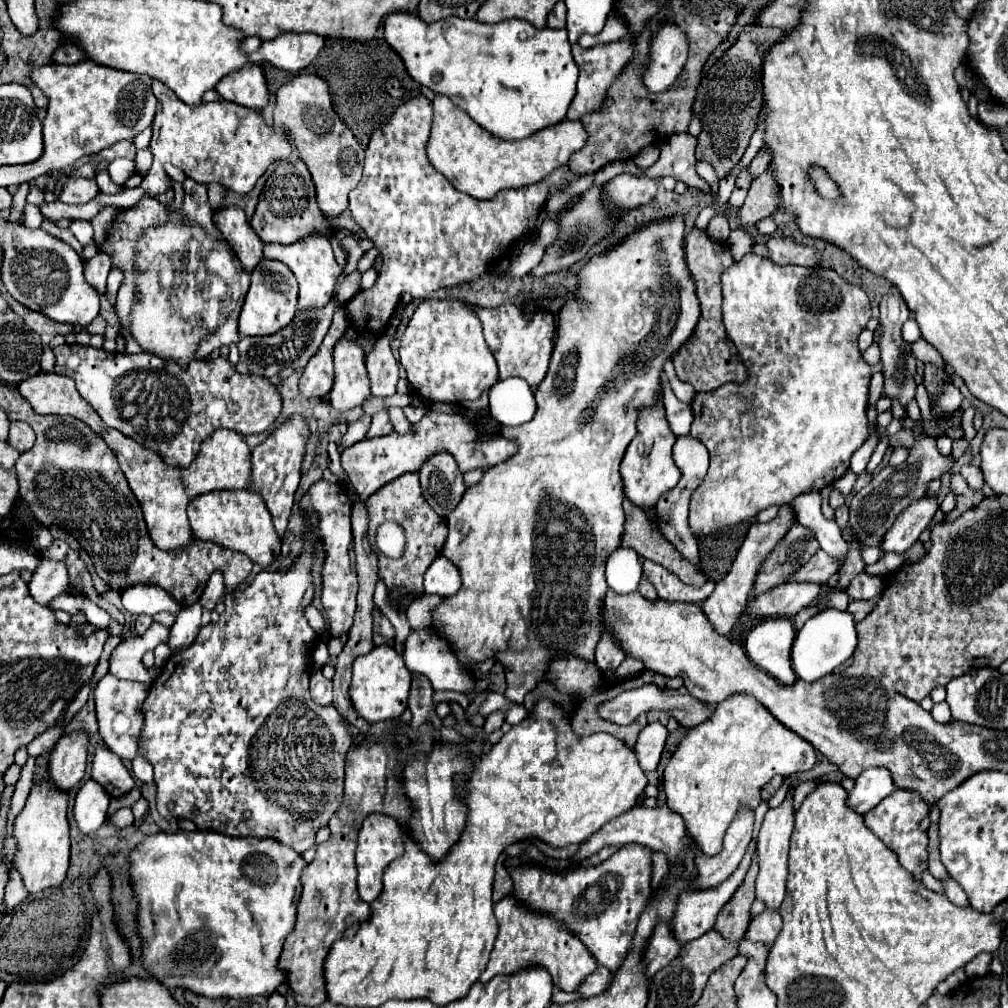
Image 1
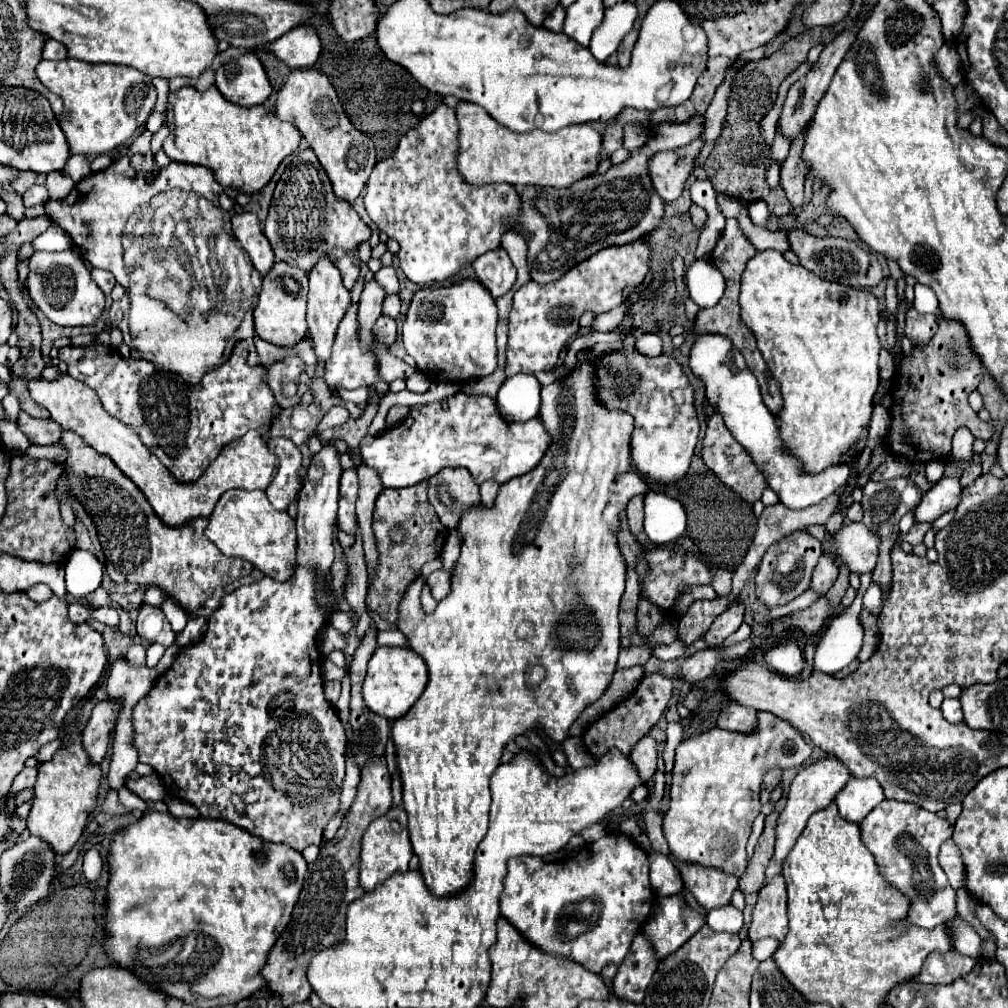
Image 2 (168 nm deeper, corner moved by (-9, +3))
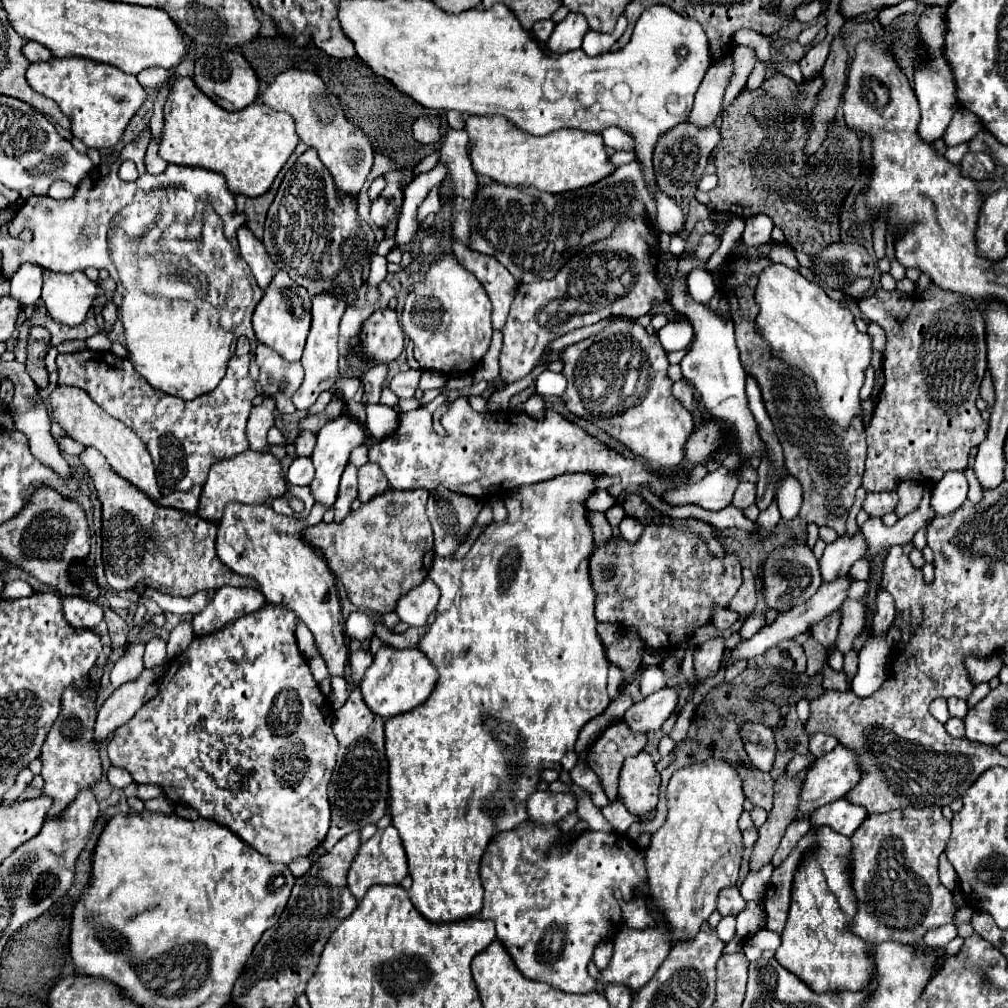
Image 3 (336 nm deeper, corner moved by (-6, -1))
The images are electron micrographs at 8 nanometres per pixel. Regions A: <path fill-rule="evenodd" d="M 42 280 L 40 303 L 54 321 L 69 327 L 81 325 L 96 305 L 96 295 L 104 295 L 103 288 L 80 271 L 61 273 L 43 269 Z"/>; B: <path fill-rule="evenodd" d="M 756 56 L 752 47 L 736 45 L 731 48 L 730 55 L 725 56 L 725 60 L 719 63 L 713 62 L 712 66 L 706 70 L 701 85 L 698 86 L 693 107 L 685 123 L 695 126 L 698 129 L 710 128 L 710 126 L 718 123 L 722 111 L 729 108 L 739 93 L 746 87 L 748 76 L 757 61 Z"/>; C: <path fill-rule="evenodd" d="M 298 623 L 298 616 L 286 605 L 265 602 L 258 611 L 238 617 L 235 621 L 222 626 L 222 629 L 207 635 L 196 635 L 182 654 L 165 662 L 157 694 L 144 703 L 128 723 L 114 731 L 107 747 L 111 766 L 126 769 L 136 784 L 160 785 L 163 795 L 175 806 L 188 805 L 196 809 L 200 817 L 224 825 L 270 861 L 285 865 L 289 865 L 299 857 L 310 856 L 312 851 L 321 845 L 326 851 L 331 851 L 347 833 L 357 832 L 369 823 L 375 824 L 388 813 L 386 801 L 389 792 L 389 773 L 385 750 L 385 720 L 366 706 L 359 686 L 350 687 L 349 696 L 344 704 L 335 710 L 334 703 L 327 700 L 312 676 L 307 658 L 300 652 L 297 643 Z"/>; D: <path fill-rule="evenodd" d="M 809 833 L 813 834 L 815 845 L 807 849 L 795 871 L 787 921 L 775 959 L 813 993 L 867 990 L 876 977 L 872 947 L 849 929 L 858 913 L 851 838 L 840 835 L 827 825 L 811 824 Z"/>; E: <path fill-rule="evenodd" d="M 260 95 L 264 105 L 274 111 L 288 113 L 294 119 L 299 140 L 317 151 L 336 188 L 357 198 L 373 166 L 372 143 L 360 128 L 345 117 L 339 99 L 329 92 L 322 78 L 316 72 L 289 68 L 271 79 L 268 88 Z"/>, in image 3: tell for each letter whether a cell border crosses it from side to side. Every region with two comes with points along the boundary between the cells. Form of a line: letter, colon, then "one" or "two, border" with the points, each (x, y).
A: one
B: two, border (731, 55), (732, 65), (730, 76), (722, 94), (720, 107), (722, 110)
C: two, border (335, 710), (331, 728), (338, 747), (327, 788), (331, 811), (330, 824), (322, 844)
D: one
E: one

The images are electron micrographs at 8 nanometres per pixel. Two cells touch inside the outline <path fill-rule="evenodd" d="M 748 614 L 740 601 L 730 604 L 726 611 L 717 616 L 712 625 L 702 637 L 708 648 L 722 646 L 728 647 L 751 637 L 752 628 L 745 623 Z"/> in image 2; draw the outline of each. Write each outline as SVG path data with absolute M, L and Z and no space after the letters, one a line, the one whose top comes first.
M736 600L730 604L726 611L717 616L712 625L702 637L708 648L721 646L729 635L733 635L739 629L741 623L747 619L748 614L740 601Z
M741 623L739 629L733 635L729 635L727 639L723 643L721 643L722 647L728 647L729 645L735 645L735 643L740 643L741 641L751 637L752 635L752 628L747 623Z

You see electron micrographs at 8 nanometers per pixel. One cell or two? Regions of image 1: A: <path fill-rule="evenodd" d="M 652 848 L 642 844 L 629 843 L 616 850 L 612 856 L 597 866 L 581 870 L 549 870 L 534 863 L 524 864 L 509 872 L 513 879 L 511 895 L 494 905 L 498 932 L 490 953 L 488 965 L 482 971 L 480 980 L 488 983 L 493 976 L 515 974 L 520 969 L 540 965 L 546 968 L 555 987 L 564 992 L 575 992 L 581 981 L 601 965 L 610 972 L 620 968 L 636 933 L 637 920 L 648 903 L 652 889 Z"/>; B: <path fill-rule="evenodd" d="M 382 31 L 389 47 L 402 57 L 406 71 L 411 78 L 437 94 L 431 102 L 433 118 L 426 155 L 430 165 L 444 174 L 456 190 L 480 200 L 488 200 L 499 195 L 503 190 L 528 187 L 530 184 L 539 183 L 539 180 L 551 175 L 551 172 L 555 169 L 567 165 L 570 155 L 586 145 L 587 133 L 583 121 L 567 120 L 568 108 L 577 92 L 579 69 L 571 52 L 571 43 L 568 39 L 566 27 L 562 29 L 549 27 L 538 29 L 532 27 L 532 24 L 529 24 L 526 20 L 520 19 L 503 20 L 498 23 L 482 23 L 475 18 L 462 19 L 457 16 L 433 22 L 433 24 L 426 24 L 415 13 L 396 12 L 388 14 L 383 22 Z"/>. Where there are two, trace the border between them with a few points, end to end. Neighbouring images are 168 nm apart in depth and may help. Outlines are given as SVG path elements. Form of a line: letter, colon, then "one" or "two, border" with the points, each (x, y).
A: two, border (511, 895), (516, 896), (538, 911), (554, 915), (583, 943), (599, 964)
B: two, border (437, 95), (445, 95), (481, 127), (507, 140), (528, 137), (543, 127), (566, 119)

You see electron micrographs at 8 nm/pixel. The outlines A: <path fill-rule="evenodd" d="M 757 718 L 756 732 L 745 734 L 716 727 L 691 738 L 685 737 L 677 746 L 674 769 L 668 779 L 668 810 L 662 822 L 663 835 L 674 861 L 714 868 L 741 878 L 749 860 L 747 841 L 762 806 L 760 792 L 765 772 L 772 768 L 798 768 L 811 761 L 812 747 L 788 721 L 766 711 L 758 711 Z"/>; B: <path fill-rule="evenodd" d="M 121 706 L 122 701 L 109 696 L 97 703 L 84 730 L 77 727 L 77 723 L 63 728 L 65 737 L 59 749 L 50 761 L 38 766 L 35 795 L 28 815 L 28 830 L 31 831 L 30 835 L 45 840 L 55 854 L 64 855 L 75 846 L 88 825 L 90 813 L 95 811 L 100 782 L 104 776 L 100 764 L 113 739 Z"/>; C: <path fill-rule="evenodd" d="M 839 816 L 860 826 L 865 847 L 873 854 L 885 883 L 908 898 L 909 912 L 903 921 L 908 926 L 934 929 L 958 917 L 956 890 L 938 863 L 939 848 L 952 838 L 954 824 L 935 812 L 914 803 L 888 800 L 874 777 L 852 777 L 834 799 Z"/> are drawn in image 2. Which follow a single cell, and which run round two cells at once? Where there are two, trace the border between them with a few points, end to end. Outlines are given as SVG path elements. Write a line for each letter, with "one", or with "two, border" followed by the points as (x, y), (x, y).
A: one
B: two, border (82, 730), (81, 742), (83, 748), (88, 756), (99, 764)
C: two, border (884, 799), (861, 821), (861, 824)

